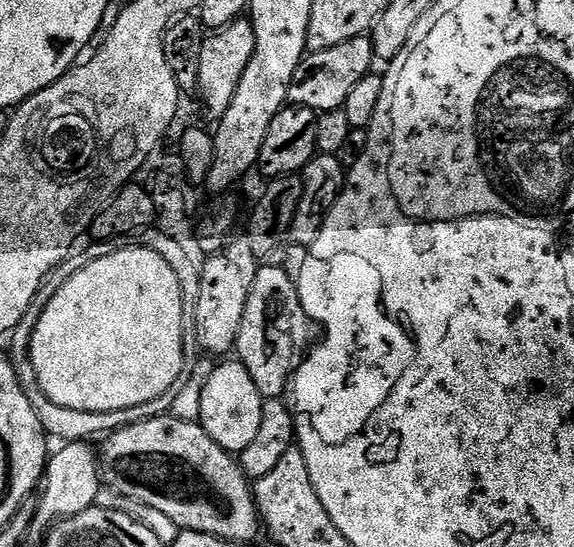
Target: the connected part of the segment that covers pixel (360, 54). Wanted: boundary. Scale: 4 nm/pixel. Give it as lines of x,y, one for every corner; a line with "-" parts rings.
368,35
343,41
317,53
309,52
300,62
298,71
294,71
288,100
304,109
312,109
318,115
343,109
350,91
354,91
359,81
368,76
373,65
372,39

